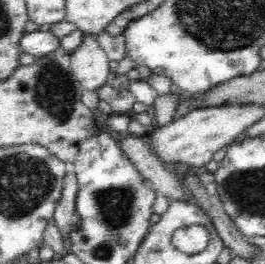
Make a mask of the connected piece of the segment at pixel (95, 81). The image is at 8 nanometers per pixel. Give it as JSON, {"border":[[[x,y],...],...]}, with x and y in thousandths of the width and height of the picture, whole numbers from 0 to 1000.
{"border":[[[313,129],[306,170],[264,208],[264,239],[275,284],[321,345],[366,345],[374,333],[415,314],[423,295],[411,258],[415,227],[381,186],[362,133]]]}

